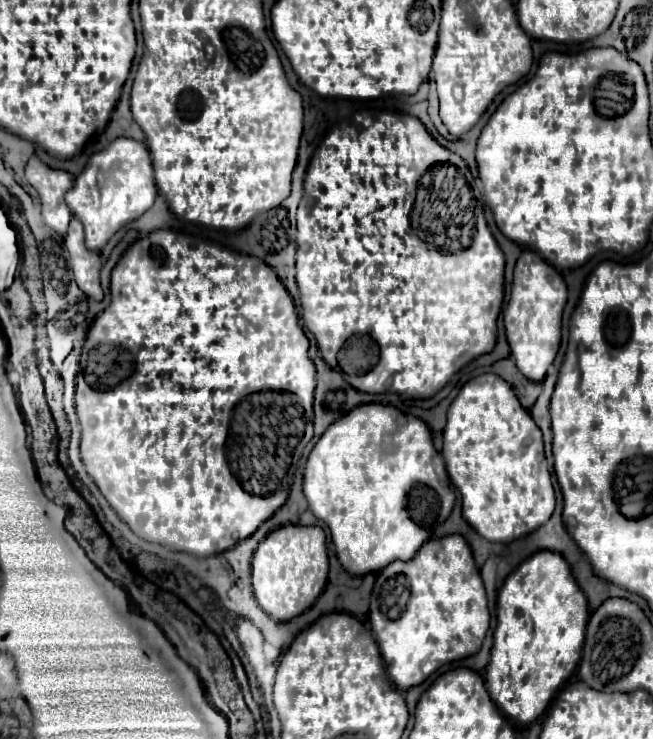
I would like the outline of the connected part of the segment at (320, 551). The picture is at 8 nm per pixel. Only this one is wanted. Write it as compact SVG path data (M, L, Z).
M284 525L272 531L252 557L252 587L258 605L274 621L290 621L304 613L322 593L328 577L326 535L322 527Z

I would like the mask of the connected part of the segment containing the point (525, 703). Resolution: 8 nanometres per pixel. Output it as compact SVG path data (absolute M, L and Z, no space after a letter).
M538 551L526 559L498 593L498 625L486 687L492 701L520 723L536 721L556 689L574 673L584 645L588 601L560 553Z

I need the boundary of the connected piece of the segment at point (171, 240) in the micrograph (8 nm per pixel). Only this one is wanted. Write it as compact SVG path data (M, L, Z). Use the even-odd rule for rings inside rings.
M166 229L154 231L148 237L138 239L122 255L122 259L112 271L110 295L112 295L112 301L108 309L102 315L98 315L98 319L90 327L84 349L100 349L100 347L114 345L116 351L114 349L108 353L92 351L88 353L88 357L82 357L82 365L88 365L88 363L94 367L100 365L102 371L96 371L90 367L90 371L84 373L86 381L82 377L82 381L76 383L76 413L82 425L82 463L86 465L88 475L94 479L100 493L106 497L106 501L112 505L118 517L124 523L128 523L130 529L144 541L172 547L176 551L184 551L196 557L224 553L226 549L234 547L238 541L250 537L260 527L260 523L270 519L274 511L284 505L284 501L288 499L288 491L290 491L302 449L312 437L310 425L314 417L310 417L310 413L312 413L314 387L316 387L316 369L314 369L314 363L308 359L308 339L302 327L298 325L294 301L290 293L284 289L284 285L280 283L280 279L276 277L276 273L272 271L272 267L264 265L264 261L260 261L258 257L244 255L238 251L228 251L228 249L210 245L206 241L190 239L186 235L166 231ZM98 383L102 385L102 389L94 389L94 385Z

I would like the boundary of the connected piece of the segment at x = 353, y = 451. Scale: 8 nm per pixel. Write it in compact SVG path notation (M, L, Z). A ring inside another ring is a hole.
M380 403L358 405L352 409L352 413L340 417L324 431L308 455L304 469L304 495L308 499L310 511L328 525L338 561L350 575L382 571L396 559L410 561L423 543L432 537L434 529L448 519L455 503L455 493L444 459L434 449L428 425L422 419L403 413L392 405ZM384 433L392 433L394 437L396 447L392 453L382 451Z

